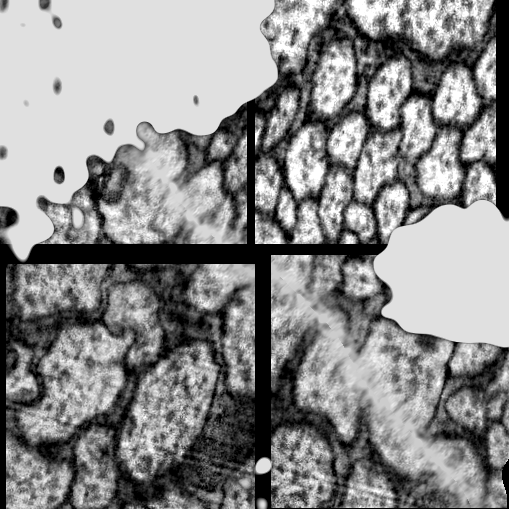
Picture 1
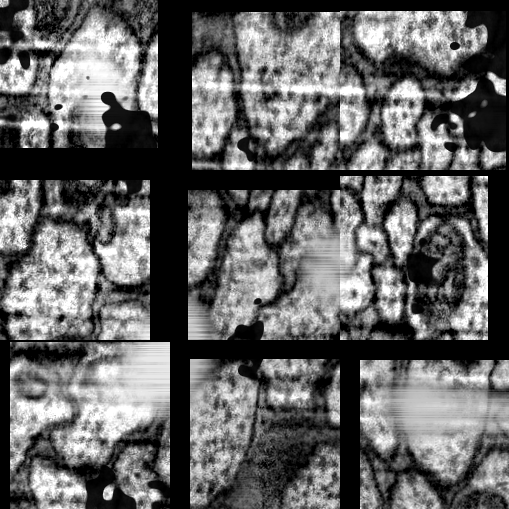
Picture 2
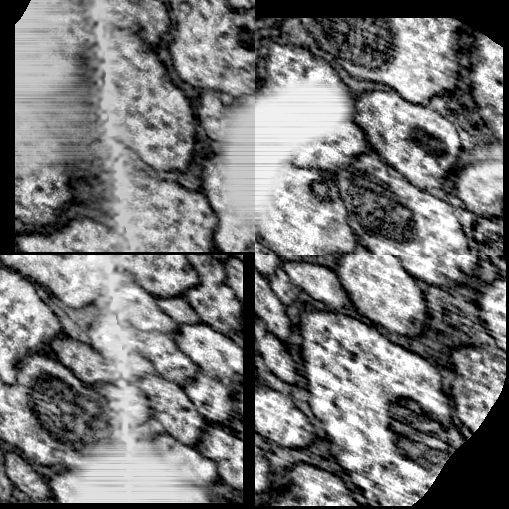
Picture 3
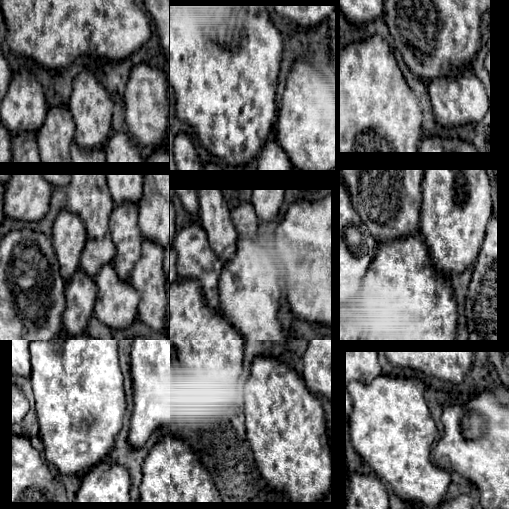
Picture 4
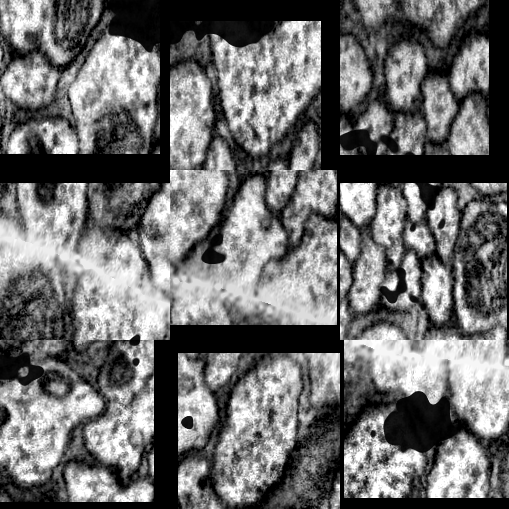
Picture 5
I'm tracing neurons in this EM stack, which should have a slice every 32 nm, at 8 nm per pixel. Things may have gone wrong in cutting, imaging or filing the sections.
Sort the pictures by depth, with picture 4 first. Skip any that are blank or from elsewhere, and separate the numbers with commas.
4, 1, 2, 3, 5

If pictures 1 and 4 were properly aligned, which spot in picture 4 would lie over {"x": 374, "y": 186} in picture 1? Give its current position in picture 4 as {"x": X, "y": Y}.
{"x": 89, "y": 220}

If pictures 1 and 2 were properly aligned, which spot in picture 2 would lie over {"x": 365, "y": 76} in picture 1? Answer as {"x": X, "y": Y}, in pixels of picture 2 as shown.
{"x": 377, "y": 98}

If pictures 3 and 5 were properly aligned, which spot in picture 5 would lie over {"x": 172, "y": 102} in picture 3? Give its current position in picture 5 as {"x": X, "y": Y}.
{"x": 239, "y": 407}

